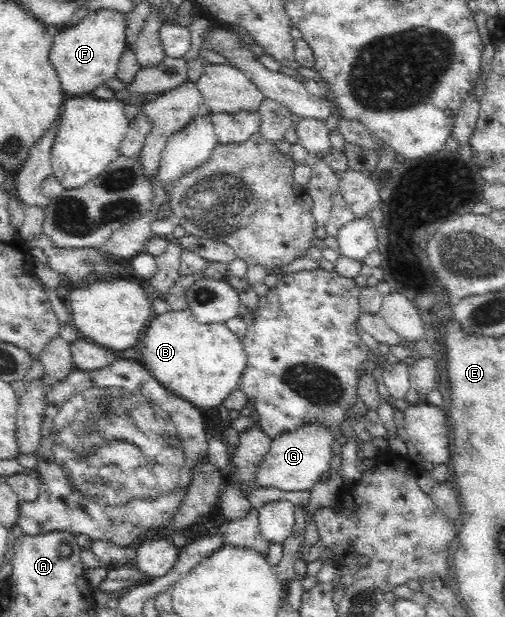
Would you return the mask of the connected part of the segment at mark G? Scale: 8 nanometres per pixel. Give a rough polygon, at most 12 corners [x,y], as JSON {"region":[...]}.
{"region":[[308,423],[271,439],[249,481],[233,466],[226,484],[311,489],[329,470],[330,434]]}

